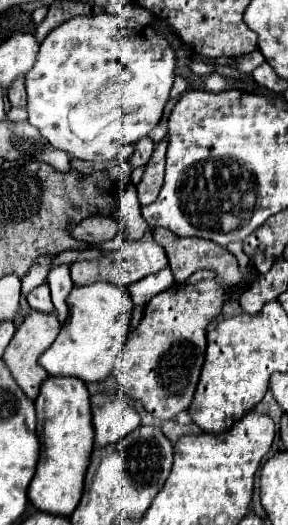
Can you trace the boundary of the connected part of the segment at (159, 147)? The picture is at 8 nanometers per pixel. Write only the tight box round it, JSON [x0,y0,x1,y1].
[136,136,168,206]

